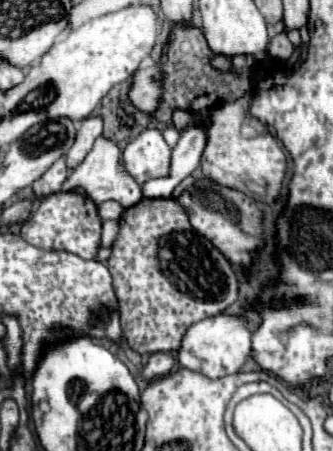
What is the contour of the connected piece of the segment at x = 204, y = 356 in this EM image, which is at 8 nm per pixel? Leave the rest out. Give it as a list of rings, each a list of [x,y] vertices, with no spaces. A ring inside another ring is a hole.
[[[212,316],[204,318],[188,328],[178,348],[178,364],[186,370],[198,372],[210,380],[234,374],[250,356],[250,334],[252,326],[244,316]]]

